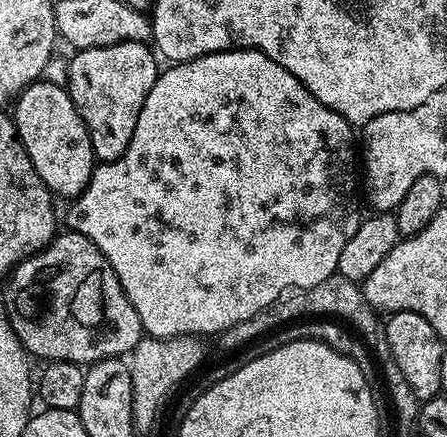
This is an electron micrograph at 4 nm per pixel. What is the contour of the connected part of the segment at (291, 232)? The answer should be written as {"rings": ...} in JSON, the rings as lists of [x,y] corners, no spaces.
{"rings":[[[221,50],[190,62],[169,64],[158,73],[155,84],[151,84],[139,120],[135,120],[131,144],[123,156],[94,165],[87,188],[68,203],[69,211],[63,214],[63,218],[69,221],[68,229],[72,233],[87,236],[110,262],[116,285],[138,312],[148,337],[217,336],[243,320],[251,320],[251,316],[281,301],[290,292],[309,290],[337,273],[339,256],[347,240],[355,236],[363,217],[359,197],[359,142],[353,139],[353,134],[354,127],[346,118],[327,108],[327,104],[319,104],[319,100],[315,100],[315,96],[311,96],[311,92],[307,92],[307,88],[303,88],[287,68],[283,68],[283,64],[275,64],[275,60],[258,50]]]}

